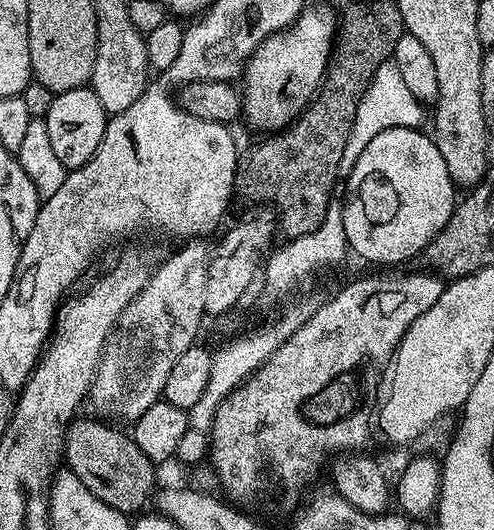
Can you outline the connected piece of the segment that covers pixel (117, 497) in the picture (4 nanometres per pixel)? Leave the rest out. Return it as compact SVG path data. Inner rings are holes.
M77 418L68 425L64 435L64 459L67 471L81 480L82 486L94 494L94 498L102 498L106 506L114 506L114 510L125 514L136 514L144 503L153 499L157 491L157 465L152 463L142 450L132 441L127 431L119 432L111 428L111 423L103 419L83 420Z

